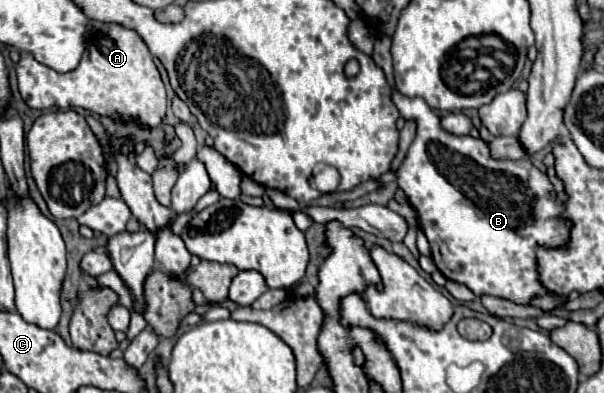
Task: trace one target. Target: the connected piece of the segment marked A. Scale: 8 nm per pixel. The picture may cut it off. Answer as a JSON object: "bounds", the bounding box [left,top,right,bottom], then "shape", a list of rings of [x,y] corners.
{"bounds":[17,20,167,128],"shape":[[[89,20],[89,28],[85,32],[85,52],[81,56],[79,66],[71,72],[59,74],[53,68],[39,64],[29,52],[21,52],[21,60],[17,62],[17,82],[19,82],[19,92],[25,100],[25,104],[29,108],[37,108],[37,110],[53,108],[53,106],[59,110],[67,110],[67,108],[75,106],[75,108],[91,110],[99,116],[113,116],[115,120],[123,120],[123,122],[139,120],[151,128],[161,124],[161,120],[165,118],[165,108],[167,108],[165,86],[163,86],[157,66],[153,64],[149,48],[145,46],[143,38],[135,30],[129,30],[129,28],[117,26],[117,24],[109,24],[109,22]]]}

